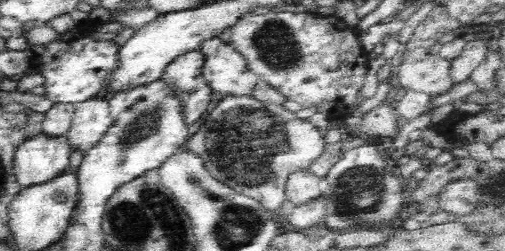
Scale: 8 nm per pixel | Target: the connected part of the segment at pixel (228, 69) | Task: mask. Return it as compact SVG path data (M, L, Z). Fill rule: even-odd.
M218 36L202 40L198 46L204 64L204 80L216 94L250 94L257 83L256 75L247 67L247 60L230 42Z

